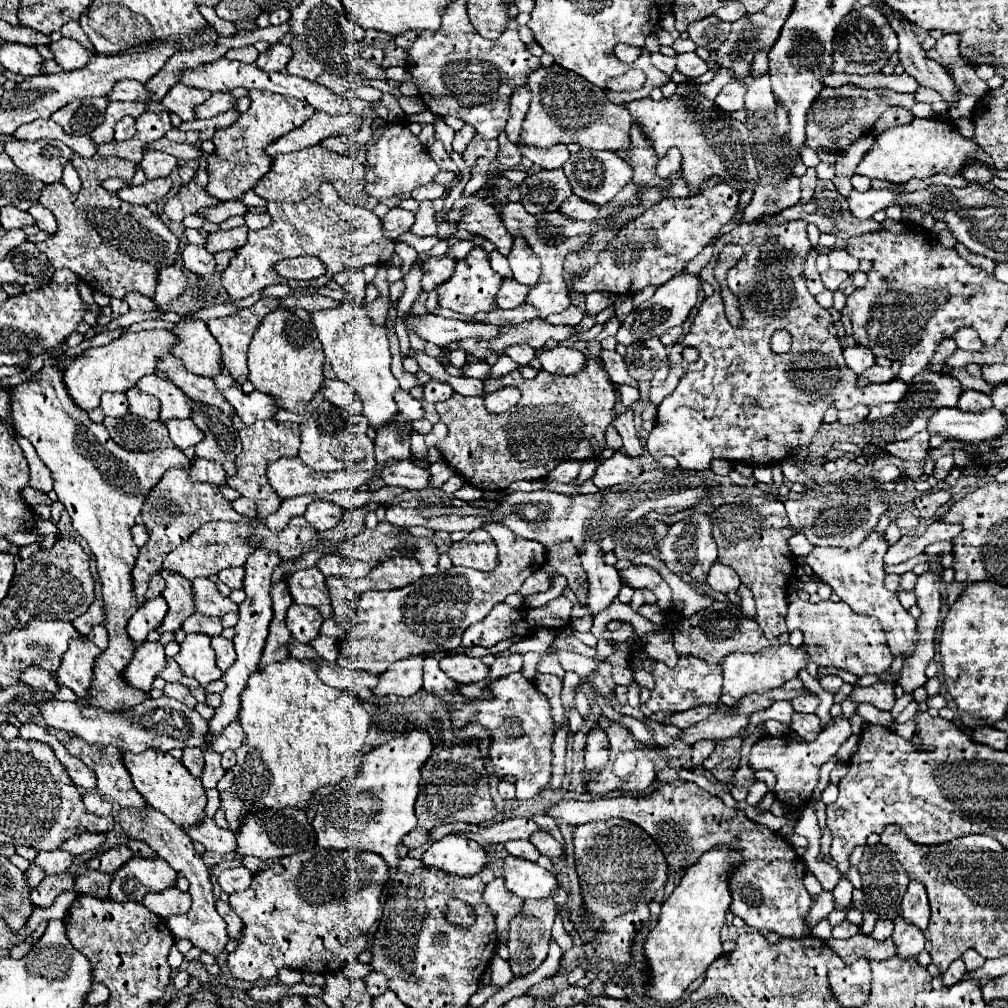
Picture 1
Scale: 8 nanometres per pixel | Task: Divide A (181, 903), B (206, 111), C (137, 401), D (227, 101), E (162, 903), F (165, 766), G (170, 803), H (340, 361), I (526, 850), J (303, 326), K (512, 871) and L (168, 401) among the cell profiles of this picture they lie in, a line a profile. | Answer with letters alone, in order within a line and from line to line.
A E
B D
C
F G
H
I
J
K
L

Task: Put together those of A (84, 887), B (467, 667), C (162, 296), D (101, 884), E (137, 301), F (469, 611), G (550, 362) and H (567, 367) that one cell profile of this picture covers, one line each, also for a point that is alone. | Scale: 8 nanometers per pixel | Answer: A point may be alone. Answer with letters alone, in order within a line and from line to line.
A D
B
C
E
F
G H

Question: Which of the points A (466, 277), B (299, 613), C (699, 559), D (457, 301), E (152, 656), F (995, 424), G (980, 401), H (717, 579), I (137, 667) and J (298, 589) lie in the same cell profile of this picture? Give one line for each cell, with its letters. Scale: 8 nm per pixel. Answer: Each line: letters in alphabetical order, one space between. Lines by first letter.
A D
B
C
E I
F
G
H
J

